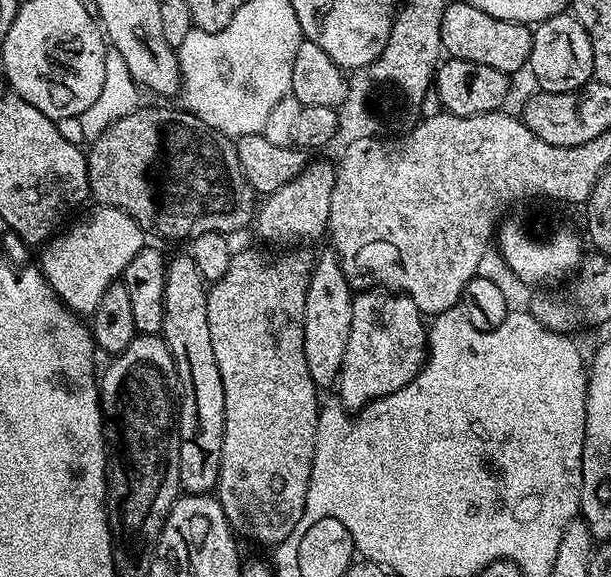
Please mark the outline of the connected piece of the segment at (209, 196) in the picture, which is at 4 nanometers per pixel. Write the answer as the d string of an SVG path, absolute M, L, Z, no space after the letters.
M138 108L135 112L131 112L132 118L140 119L140 123L148 123L153 126L153 138L157 138L157 150L153 150L153 158L149 158L149 166L145 166L145 186L149 190L149 202L153 202L153 214L149 214L149 218L141 218L138 220L143 228L150 231L158 230L165 238L186 238L192 240L203 236L207 232L215 232L216 234L224 234L233 236L236 230L241 230L245 226L245 221L252 223L258 216L259 195L254 190L253 185L247 180L245 170L241 166L241 161L237 155L237 148L234 139L227 134L220 134L218 130L213 130L209 126L198 122L196 114L190 114L184 109L181 110L145 110L146 108Z

